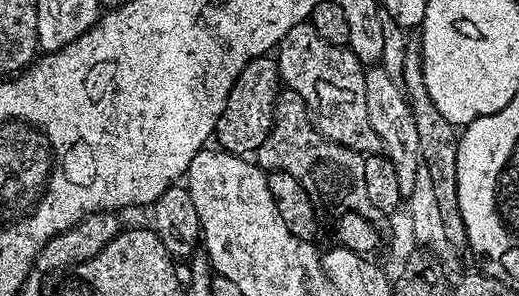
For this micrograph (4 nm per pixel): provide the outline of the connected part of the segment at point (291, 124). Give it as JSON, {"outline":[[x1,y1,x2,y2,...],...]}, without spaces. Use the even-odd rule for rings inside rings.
{"outline":[[283,90,276,98,275,121,271,124,265,142,259,147,257,163,264,170,293,174,293,178,297,178,297,182,301,182,301,186,305,186,307,195,311,197,312,201,332,200,333,203,340,204,340,209,361,214,369,221,375,222,380,219,380,212,375,209,373,202,369,202,369,190,365,190,364,153,354,152,352,148,346,148,332,140,326,140,313,123,313,117,307,104,296,92]]}

